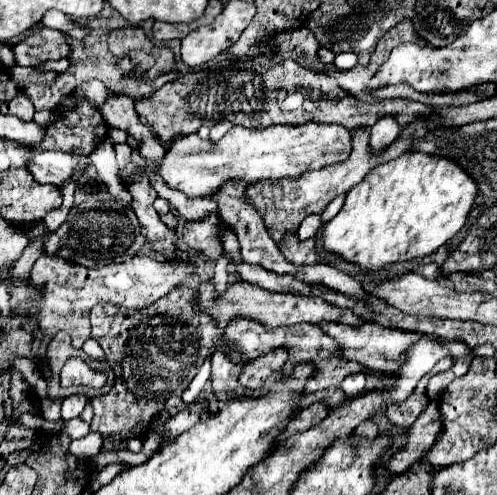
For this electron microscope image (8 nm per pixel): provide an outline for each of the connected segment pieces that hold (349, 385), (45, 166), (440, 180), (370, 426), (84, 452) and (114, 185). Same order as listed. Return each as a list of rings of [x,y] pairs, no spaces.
[[[352,374],[342,382],[342,390],[346,392],[348,398],[356,398],[364,392],[366,386],[366,376],[364,374]]]
[[[38,152],[26,162],[26,166],[36,182],[54,186],[62,186],[62,182],[68,180],[74,170],[72,154],[64,152]]]
[[[404,152],[396,160],[376,166],[360,184],[356,184],[348,194],[342,210],[324,224],[322,246],[326,252],[342,256],[346,262],[358,264],[362,270],[378,272],[384,266],[420,260],[436,252],[444,242],[448,242],[466,222],[466,216],[476,198],[476,184],[472,178],[458,168],[448,158],[428,156],[422,152]]]
[[[366,420],[364,424],[360,424],[360,426],[352,432],[352,436],[362,436],[362,438],[372,438],[372,436],[378,436],[378,426],[376,426],[376,422]]]
[[[90,432],[84,438],[74,439],[69,445],[69,452],[77,457],[96,456],[104,452],[104,440],[100,434]]]
[[[104,140],[104,144],[100,144],[100,148],[96,148],[96,152],[92,152],[90,156],[90,162],[94,164],[94,168],[98,170],[102,182],[106,184],[106,190],[124,200],[124,202],[132,202],[132,196],[130,192],[122,186],[122,182],[118,182],[118,176],[116,176],[116,170],[118,170],[118,164],[116,164],[116,154],[114,154],[114,144],[112,140]]]

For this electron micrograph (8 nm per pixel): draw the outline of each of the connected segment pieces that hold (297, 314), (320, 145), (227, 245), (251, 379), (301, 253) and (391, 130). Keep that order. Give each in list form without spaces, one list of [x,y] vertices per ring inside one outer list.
[[[202,282],[198,292],[200,292],[200,308],[210,314],[214,320],[218,322],[226,322],[230,318],[236,316],[244,316],[244,318],[254,318],[266,326],[292,326],[292,324],[300,324],[300,322],[310,322],[310,324],[320,324],[320,322],[338,322],[338,324],[350,324],[350,326],[360,326],[364,324],[358,316],[354,316],[352,310],[348,308],[338,308],[332,306],[328,302],[324,302],[322,298],[316,296],[296,296],[296,294],[278,294],[278,292],[268,292],[264,288],[252,286],[248,282],[238,282],[238,284],[230,284],[226,294],[222,298],[214,298],[214,284],[212,282]]]
[[[306,122],[300,126],[276,124],[276,126],[268,126],[264,130],[250,130],[244,126],[234,126],[218,142],[202,140],[198,134],[176,138],[174,142],[168,144],[166,156],[156,166],[156,172],[168,188],[180,190],[188,198],[206,198],[206,196],[216,194],[226,182],[242,182],[244,186],[250,186],[260,180],[276,182],[282,178],[296,178],[296,176],[304,174],[304,170],[318,170],[318,166],[324,168],[328,164],[344,162],[344,160],[348,160],[350,152],[352,152],[352,134],[350,134],[350,130],[346,130],[340,124],[316,124],[316,122]]]
[[[224,232],[224,252],[230,252],[232,256],[232,264],[240,264],[240,252],[238,252],[238,240],[236,240],[236,232]]]
[[[284,348],[276,350],[276,352],[270,352],[266,356],[260,356],[252,362],[248,362],[244,368],[242,368],[242,374],[240,374],[240,384],[252,388],[252,390],[258,390],[264,386],[264,382],[268,378],[272,378],[276,372],[280,372],[282,364],[286,362],[286,356],[288,352]]]
[[[288,234],[282,240],[280,252],[296,266],[306,266],[306,264],[316,264],[318,256],[316,256],[316,242],[314,240],[306,240],[300,242],[296,238],[296,234]]]
[[[382,116],[378,124],[372,126],[370,130],[370,152],[380,154],[384,152],[396,138],[398,138],[400,126],[392,116]]]

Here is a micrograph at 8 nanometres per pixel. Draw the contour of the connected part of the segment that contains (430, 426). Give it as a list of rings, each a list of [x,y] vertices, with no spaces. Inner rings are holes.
[[[430,402],[428,408],[414,422],[414,426],[408,430],[406,446],[390,458],[388,470],[394,474],[404,474],[408,468],[418,464],[424,452],[428,452],[428,448],[436,444],[436,436],[440,436],[440,432],[442,432],[440,406],[436,402]]]

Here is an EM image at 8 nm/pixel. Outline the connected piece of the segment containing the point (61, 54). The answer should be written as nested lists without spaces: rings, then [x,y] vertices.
[[[42,28],[32,32],[32,36],[28,36],[24,42],[16,44],[12,52],[18,66],[38,66],[48,60],[68,58],[72,46],[68,44],[62,32],[52,28]]]

